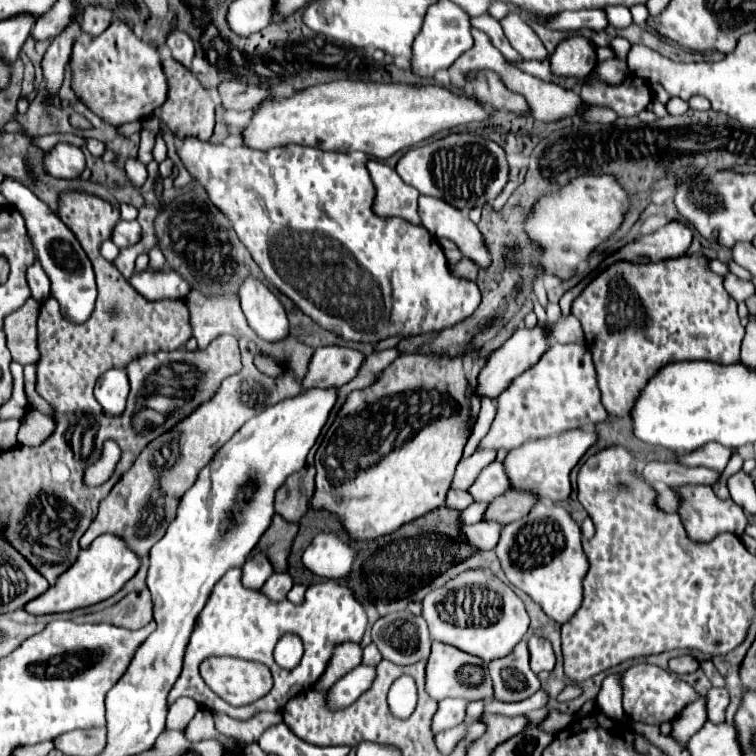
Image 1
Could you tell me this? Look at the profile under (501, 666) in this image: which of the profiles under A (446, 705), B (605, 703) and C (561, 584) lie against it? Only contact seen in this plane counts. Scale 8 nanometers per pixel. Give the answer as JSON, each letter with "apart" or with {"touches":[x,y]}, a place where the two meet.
{"A":"apart","B":"apart","C":"apart"}

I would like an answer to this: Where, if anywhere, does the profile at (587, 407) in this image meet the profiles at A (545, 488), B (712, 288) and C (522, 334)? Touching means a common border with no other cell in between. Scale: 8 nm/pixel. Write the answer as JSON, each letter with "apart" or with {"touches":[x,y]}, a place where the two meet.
{"A":{"touches":[529,441]},"B":{"touches":[595,378]},"C":{"touches":[526,368]}}

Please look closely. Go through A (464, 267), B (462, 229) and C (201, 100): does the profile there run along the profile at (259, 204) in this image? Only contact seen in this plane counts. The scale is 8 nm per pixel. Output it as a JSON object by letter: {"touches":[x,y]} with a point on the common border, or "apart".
{"A":{"touches":[460,276]},"B":{"touches":[429,231]},"C":{"touches":[195,136]}}

